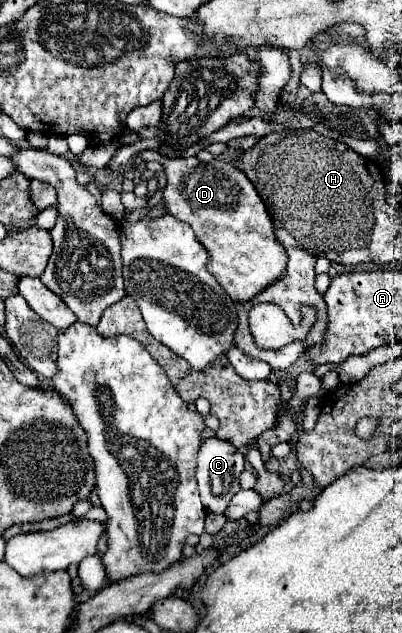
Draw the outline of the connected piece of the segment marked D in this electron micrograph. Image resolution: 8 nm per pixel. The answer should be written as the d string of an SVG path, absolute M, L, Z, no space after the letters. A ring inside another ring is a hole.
M146 150L140 158L146 162L156 160L164 166L168 186L164 188L162 200L166 202L168 214L192 226L196 238L210 254L208 270L234 302L252 300L252 296L286 274L286 248L278 242L274 222L254 184L242 170L216 158L212 162L200 162L194 156L166 158L156 150Z

